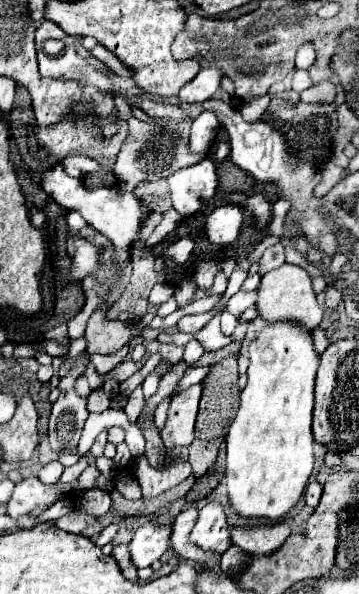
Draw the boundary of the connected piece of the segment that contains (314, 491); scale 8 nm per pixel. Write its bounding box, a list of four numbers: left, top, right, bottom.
[304,482,322,508]

